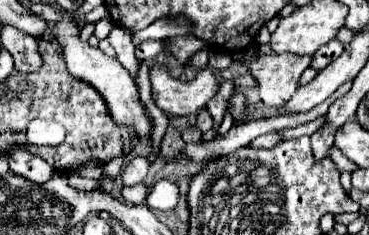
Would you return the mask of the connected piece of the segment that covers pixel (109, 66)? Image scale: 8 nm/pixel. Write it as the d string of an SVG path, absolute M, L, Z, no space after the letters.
M63 17L55 29L53 29L53 35L55 39L63 45L63 55L65 55L65 61L67 61L67 69L73 77L93 85L101 95L103 99L107 101L107 107L109 107L109 113L111 117L119 123L119 125L127 125L127 127L135 127L137 133L143 137L149 133L151 129L151 123L149 123L149 117L143 109L143 103L139 101L139 91L137 91L137 85L135 81L129 77L129 71L117 61L117 59L111 59L107 57L103 51L87 45L85 41L79 39L79 29L71 23L73 19L71 17Z

